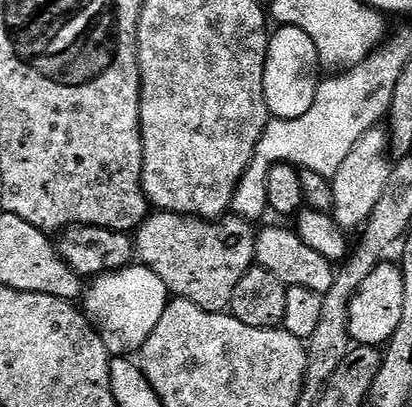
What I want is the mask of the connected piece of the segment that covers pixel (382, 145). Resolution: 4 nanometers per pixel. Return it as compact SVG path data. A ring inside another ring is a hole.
M380 125L373 126L363 132L359 140L355 140L355 148L351 148L351 153L343 159L343 164L339 164L339 172L331 175L335 192L331 217L335 225L346 232L360 231L375 212L375 204L379 204L392 171L389 131Z

